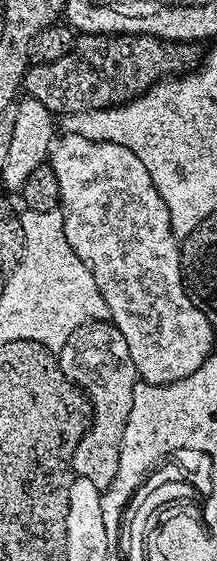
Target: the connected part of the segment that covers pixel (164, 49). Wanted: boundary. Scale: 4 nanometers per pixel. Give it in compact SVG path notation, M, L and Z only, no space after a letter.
M86 32L77 35L70 54L62 54L54 62L32 64L24 75L22 88L60 118L115 108L141 96L159 80L191 69L195 65L192 63L201 59L196 48L199 47L192 42L159 40L157 36L96 36Z

